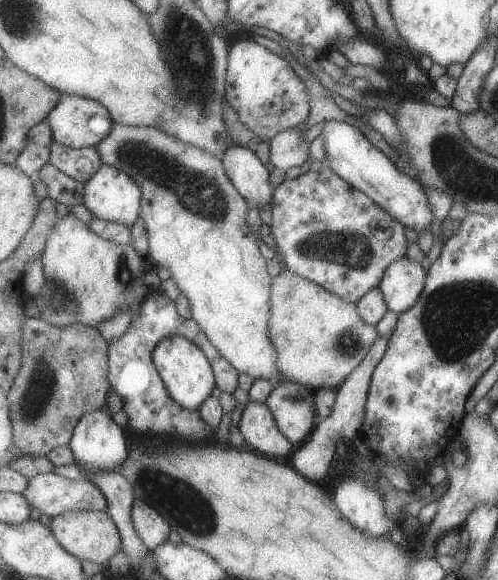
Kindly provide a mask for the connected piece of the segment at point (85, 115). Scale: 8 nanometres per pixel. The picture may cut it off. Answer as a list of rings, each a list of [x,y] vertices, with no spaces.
[[[62,95],[59,104],[48,117],[48,121],[53,128],[55,140],[63,146],[74,149],[98,146],[105,138],[111,136],[117,123],[105,104],[94,98],[79,95]]]

